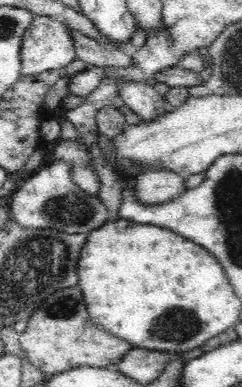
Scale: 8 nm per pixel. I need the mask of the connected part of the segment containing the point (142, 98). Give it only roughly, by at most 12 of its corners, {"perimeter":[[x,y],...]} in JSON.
{"perimeter":[[151,82],[118,85],[123,105],[153,121],[169,104]]}

